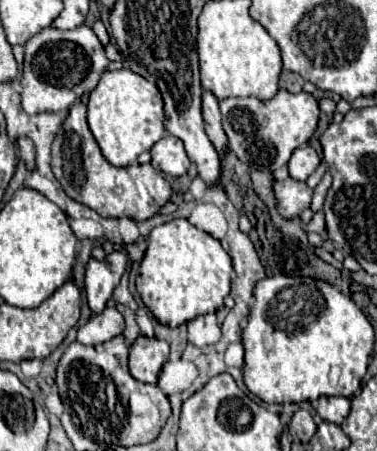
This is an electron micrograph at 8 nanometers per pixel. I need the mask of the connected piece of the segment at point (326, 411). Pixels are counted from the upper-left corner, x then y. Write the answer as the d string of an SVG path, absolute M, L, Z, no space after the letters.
M319 397L317 413L323 421L341 425L341 421L349 415L349 405L351 403L345 397Z

